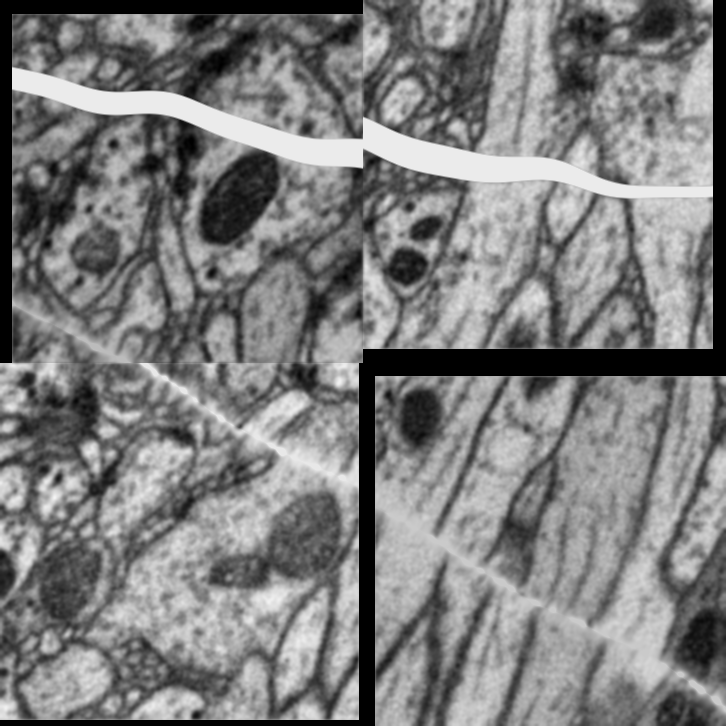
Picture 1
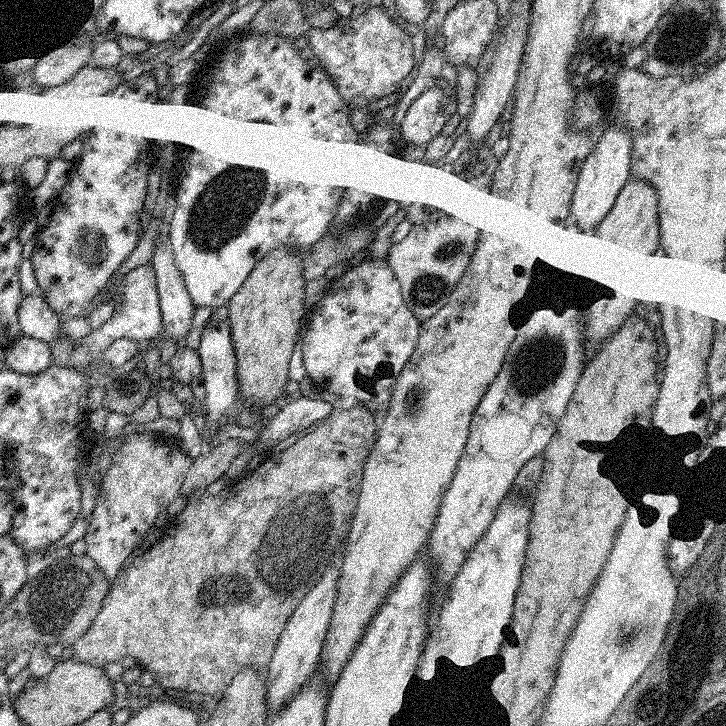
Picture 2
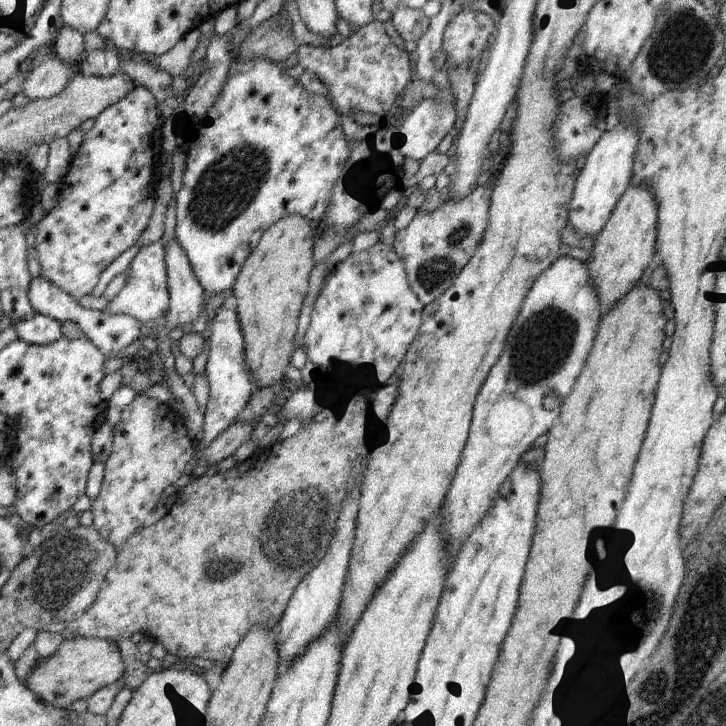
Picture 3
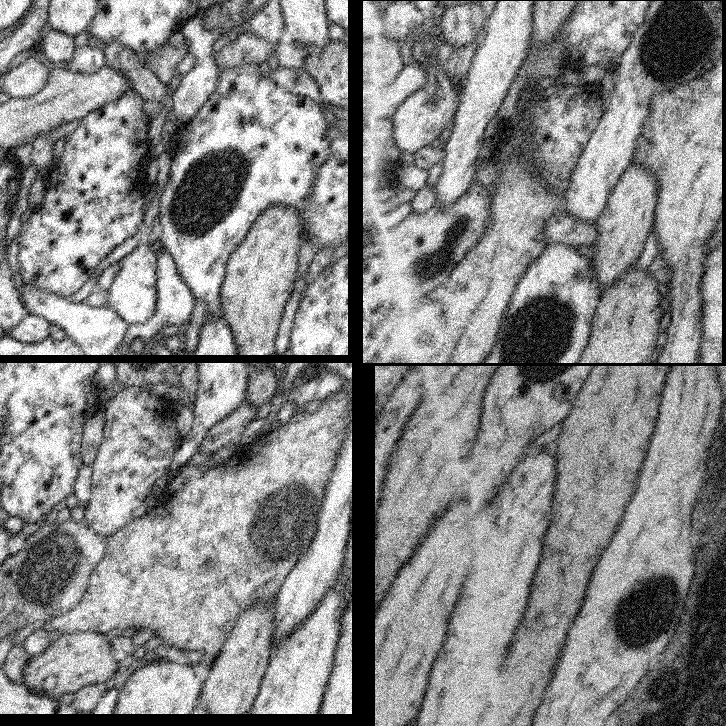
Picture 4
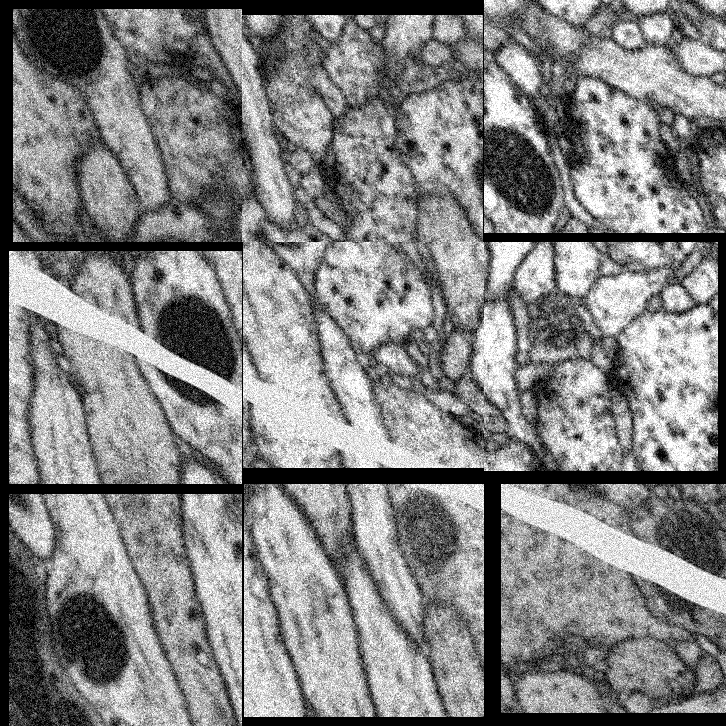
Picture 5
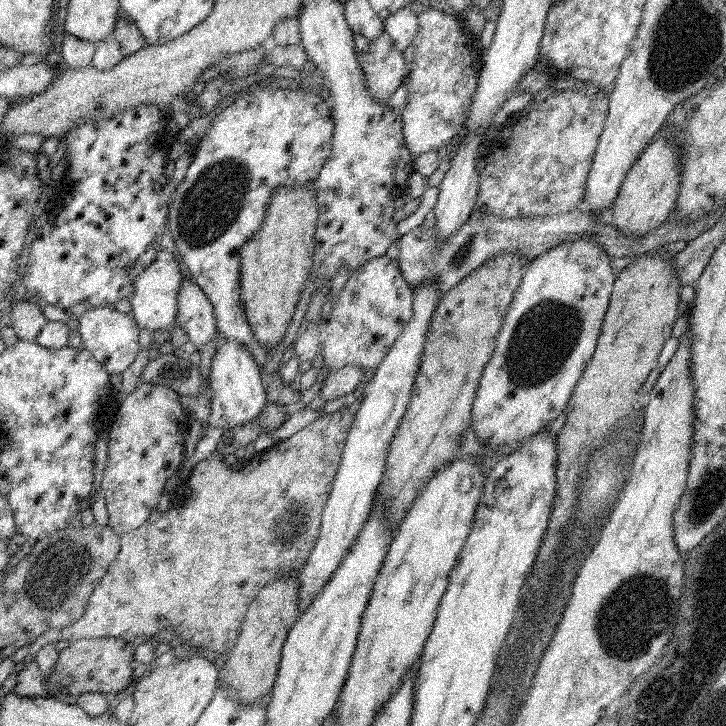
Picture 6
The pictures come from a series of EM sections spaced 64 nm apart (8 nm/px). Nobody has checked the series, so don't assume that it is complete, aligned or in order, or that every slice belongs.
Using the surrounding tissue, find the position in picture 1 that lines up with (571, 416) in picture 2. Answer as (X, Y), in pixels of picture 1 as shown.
(577, 424)

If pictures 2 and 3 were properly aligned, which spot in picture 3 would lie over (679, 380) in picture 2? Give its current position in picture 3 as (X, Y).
(685, 358)

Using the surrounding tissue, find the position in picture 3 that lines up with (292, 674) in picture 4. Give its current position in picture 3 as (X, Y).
(302, 680)

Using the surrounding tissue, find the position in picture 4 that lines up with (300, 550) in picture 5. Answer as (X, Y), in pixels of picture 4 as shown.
(430, 552)

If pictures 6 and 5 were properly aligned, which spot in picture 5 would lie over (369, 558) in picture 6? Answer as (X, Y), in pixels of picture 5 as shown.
(348, 567)

